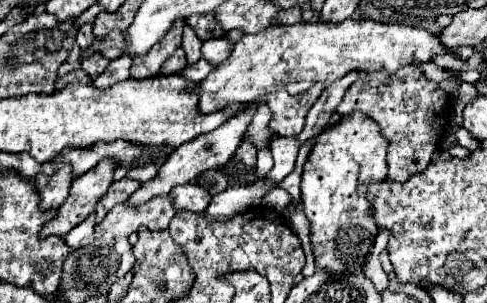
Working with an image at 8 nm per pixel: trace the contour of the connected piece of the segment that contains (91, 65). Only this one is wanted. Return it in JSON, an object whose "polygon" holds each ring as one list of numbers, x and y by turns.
{"polygon":[[95,53,95,55,91,55,91,57,87,57,87,59,81,61,81,69,89,73,89,79,91,79,91,81,93,81,99,73,103,73,107,65,109,65,109,59,103,57,103,55,99,55,99,53]]}

